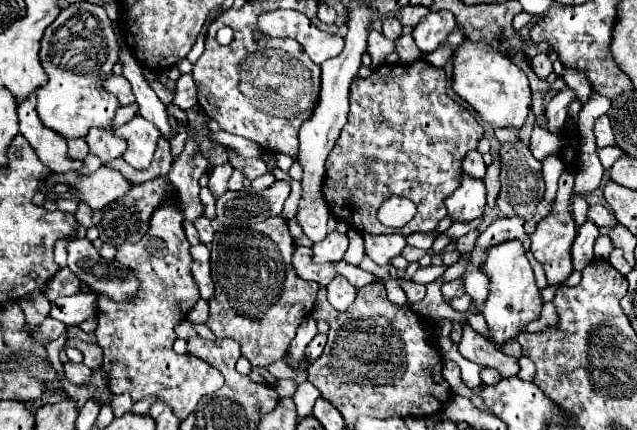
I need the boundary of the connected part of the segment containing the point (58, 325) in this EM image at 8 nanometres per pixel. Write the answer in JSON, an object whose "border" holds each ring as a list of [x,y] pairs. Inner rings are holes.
{"border":[[[46,318],[36,332],[29,331],[29,334],[30,338],[34,338],[36,342],[46,342],[46,340],[56,340],[64,330],[66,330],[66,324]]]}

